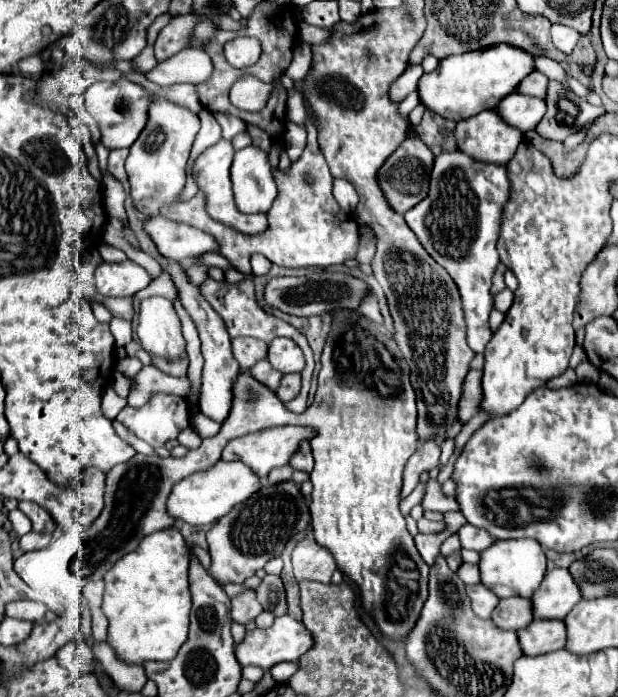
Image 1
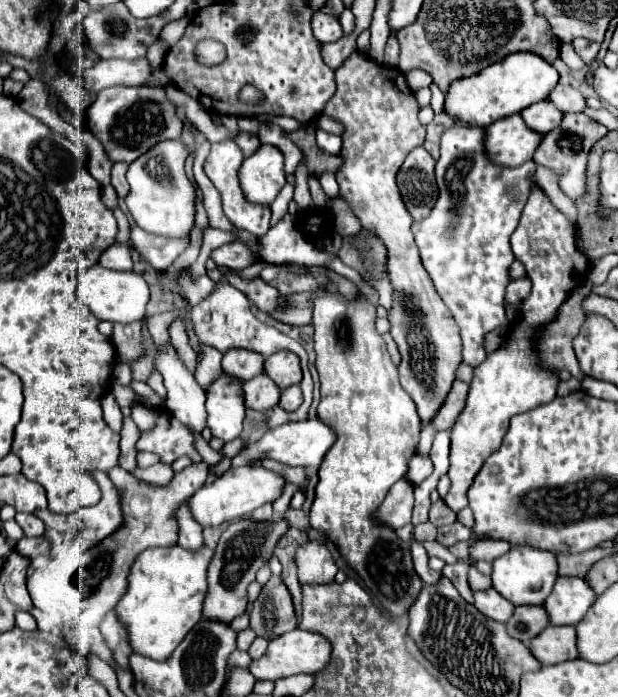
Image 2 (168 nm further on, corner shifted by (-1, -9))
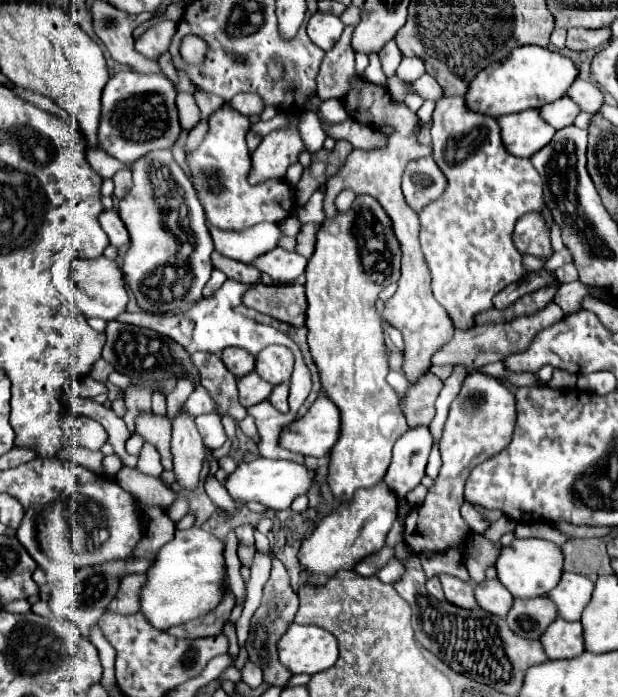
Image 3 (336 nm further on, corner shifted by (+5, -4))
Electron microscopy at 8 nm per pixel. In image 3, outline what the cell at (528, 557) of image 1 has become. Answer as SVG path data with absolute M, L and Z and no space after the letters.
M514 539L510 547L502 549L496 561L496 569L498 569L500 583L514 597L532 599L532 597L546 595L558 585L562 577L562 569L564 569L564 555L556 543L546 541L546 539Z

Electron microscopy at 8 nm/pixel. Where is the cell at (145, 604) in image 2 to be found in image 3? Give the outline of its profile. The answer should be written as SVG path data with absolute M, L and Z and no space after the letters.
M190 527L186 531L176 531L174 541L160 549L152 569L148 569L148 583L140 593L140 611L156 629L164 631L216 609L224 599L226 589L224 543L200 527Z

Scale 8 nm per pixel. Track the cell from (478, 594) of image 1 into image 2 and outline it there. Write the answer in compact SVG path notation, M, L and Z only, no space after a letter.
M494 588L474 592L474 606L496 622L506 622L514 610L514 606L506 598L502 598Z

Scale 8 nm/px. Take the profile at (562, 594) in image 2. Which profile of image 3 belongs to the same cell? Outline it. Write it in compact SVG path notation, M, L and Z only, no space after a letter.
M564 573L558 587L548 595L558 605L558 613L566 621L580 621L584 607L590 603L594 583L578 573Z

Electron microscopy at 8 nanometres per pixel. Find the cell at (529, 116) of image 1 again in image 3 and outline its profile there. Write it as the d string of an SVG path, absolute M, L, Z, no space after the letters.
M562 97L562 99L542 107L542 117L556 129L564 129L564 127L572 125L578 113L580 113L580 107L570 97Z

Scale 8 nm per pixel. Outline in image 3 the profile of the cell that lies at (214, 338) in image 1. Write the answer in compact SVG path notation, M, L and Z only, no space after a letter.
M214 413L200 415L194 421L196 421L196 427L198 427L200 435L202 435L202 441L204 441L206 449L216 451L226 443L226 433L224 433L222 421L220 421L218 415L214 415Z

